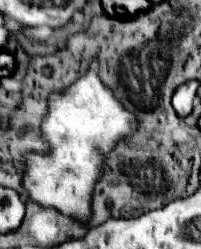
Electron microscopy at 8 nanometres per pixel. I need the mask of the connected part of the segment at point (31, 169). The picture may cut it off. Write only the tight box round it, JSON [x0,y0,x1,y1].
[24,60,136,222]

